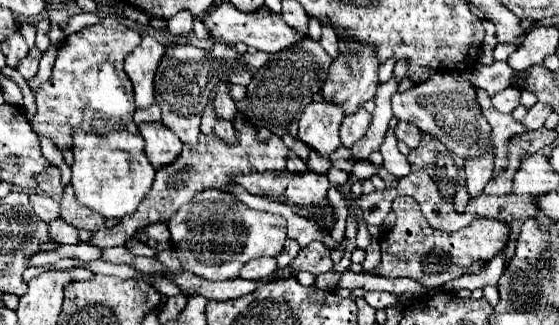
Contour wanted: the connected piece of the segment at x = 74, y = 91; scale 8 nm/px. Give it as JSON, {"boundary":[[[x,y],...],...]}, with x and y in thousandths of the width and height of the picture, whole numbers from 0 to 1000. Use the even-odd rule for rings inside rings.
{"boundary":[[[186,52],[182,71],[150,83],[147,95],[118,114],[104,151],[104,175],[93,212],[93,237],[64,280],[64,354],[57,391],[68,415],[89,422],[107,458],[129,446],[129,397],[154,409],[233,403],[247,409],[236,372],[243,342],[233,243],[222,225],[222,182],[254,126],[254,108],[225,77],[215,77],[208,52]]]}

